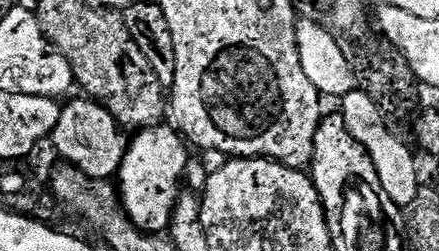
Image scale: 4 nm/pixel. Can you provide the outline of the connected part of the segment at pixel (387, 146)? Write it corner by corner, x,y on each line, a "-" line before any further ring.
357,91
347,93
342,98
342,105
344,105
342,106
344,122
350,135
355,141
362,143
362,147
371,155
378,175
388,186
390,199
394,199
394,203
401,207
407,207
410,203
414,203
414,195
418,195
418,191
422,187
420,173
416,170
416,161
412,158
411,151
388,130
389,122
381,113
374,99
365,91

